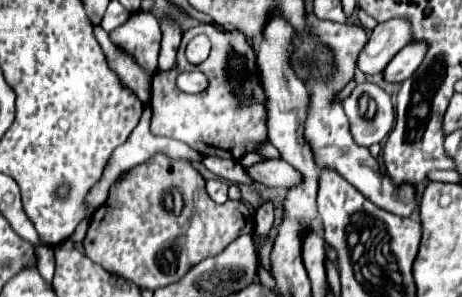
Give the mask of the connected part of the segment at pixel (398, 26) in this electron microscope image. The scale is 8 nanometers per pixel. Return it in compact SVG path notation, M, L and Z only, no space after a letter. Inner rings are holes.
M391 19L389 23L379 23L367 45L357 57L357 67L365 75L381 73L387 63L409 43L409 23L403 19Z

